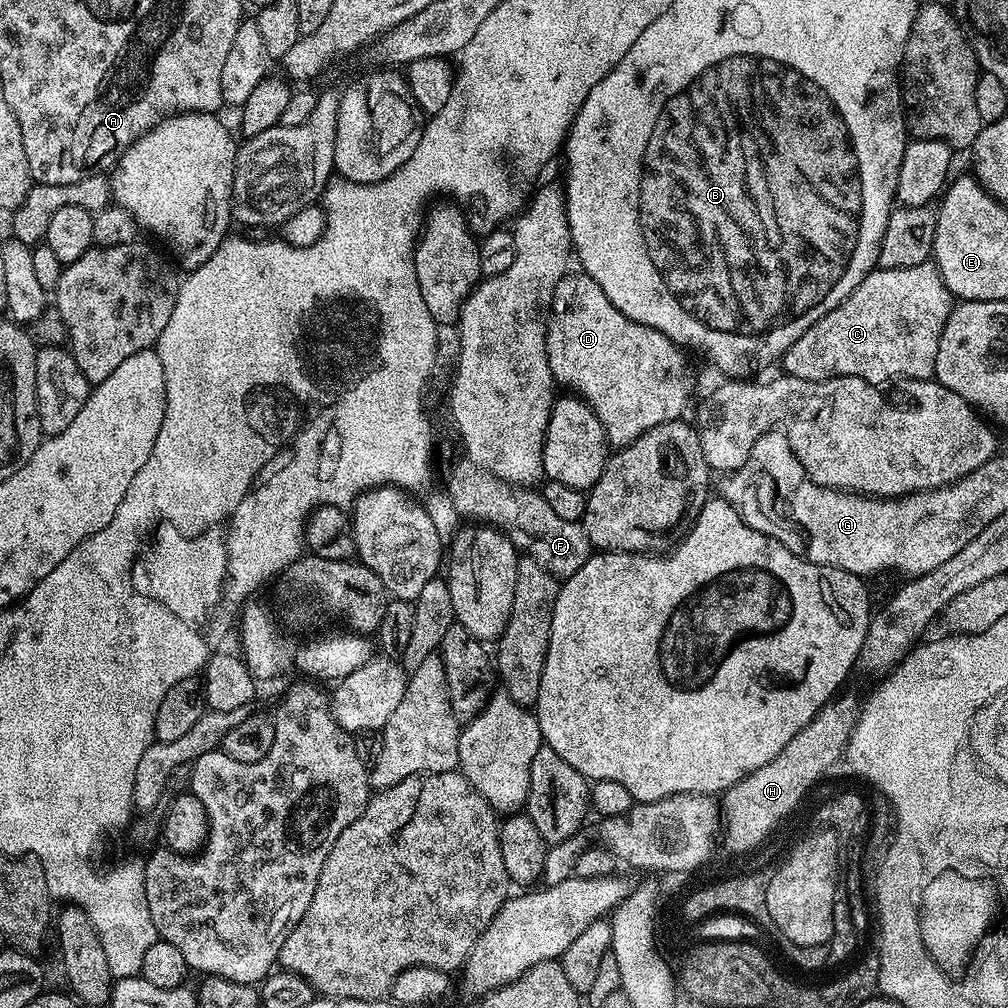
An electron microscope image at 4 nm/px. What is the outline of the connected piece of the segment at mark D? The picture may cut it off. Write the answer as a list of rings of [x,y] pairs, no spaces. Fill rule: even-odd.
[[[569,270],[558,286],[554,286],[546,334],[546,354],[552,379],[557,385],[565,384],[591,408],[604,428],[609,445],[632,444],[646,434],[646,430],[685,415],[684,407],[692,396],[692,376],[688,373],[688,360],[680,352],[683,351],[658,330],[626,318],[626,314],[606,298],[602,286],[584,271]]]

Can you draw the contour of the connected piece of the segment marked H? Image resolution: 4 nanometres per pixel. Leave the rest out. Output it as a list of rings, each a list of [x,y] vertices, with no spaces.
[[[836,702],[825,704],[824,709],[811,720],[766,766],[758,766],[746,778],[739,780],[722,796],[722,848],[737,858],[756,844],[766,830],[774,830],[804,800],[804,795],[823,778],[832,764],[826,759],[830,752],[847,753],[848,739],[852,736],[853,713],[843,712]]]

